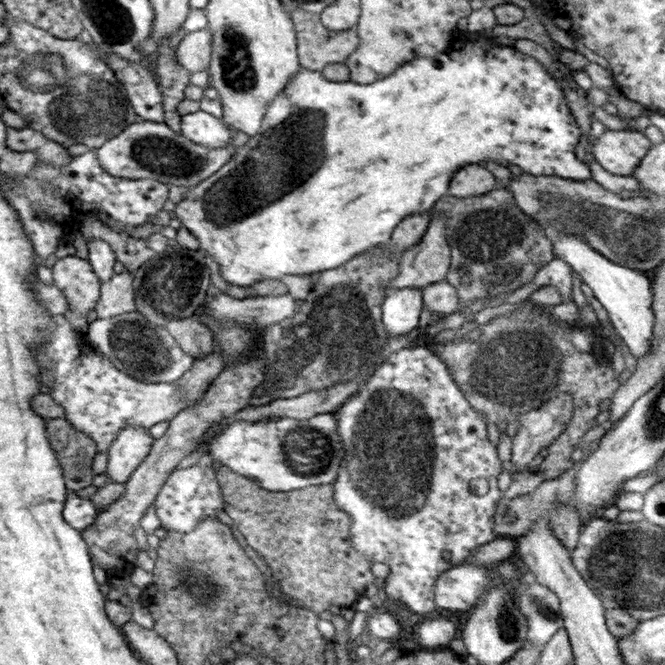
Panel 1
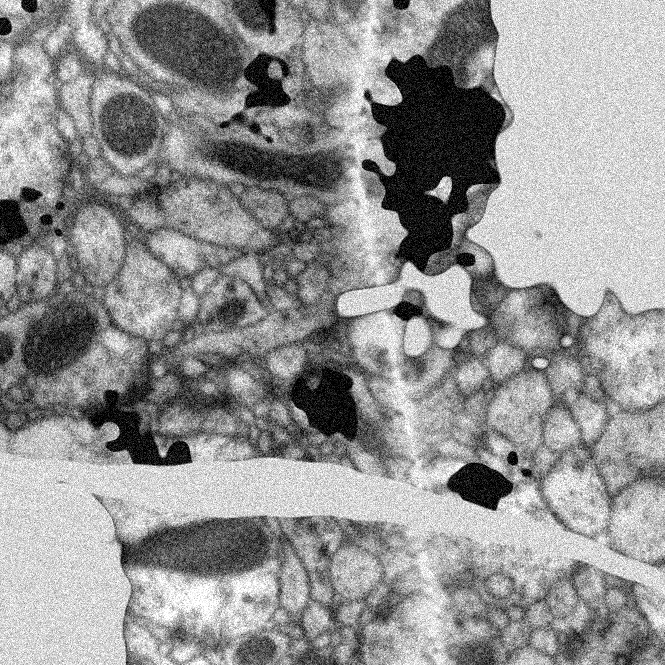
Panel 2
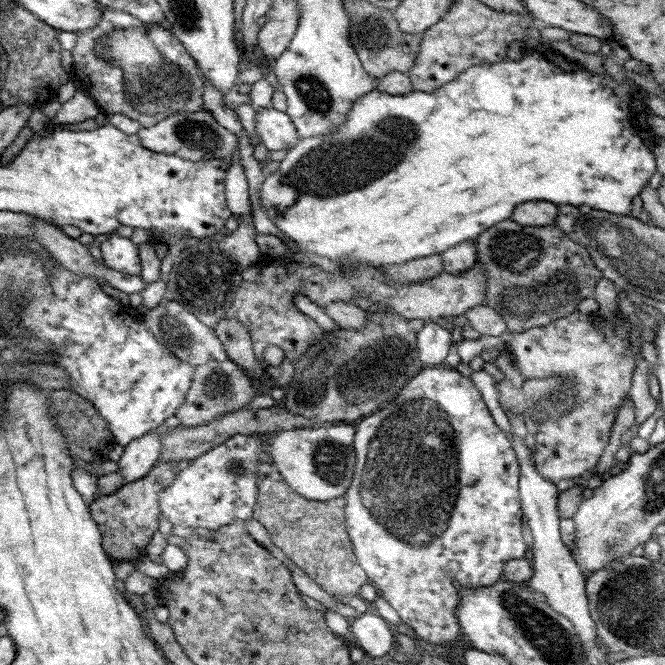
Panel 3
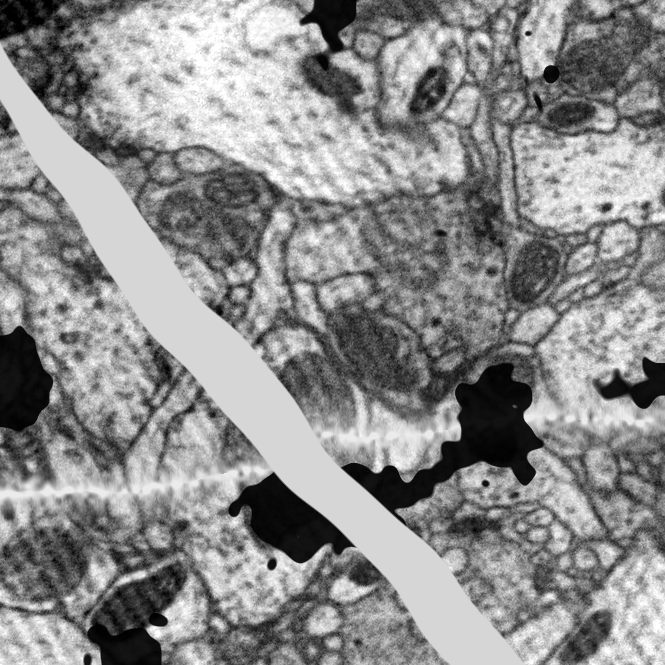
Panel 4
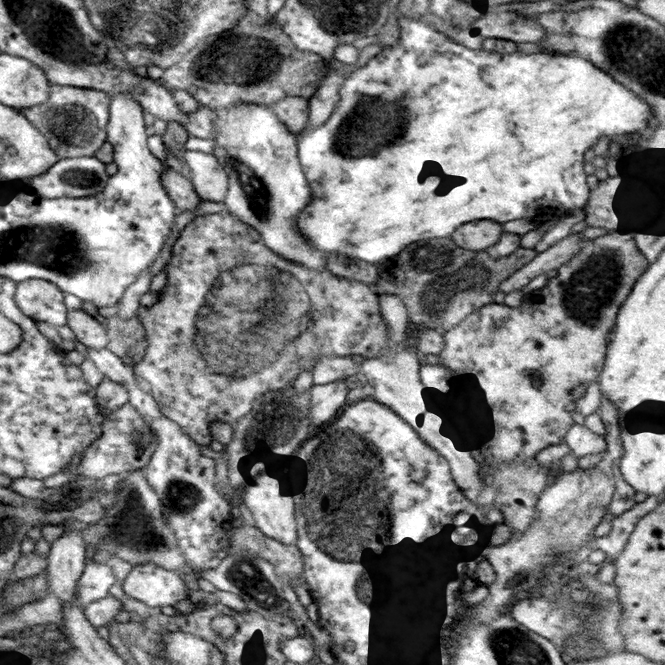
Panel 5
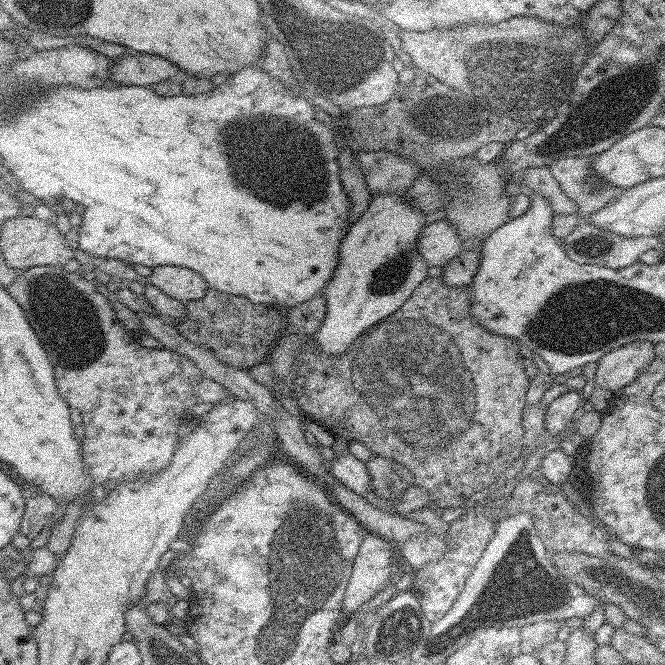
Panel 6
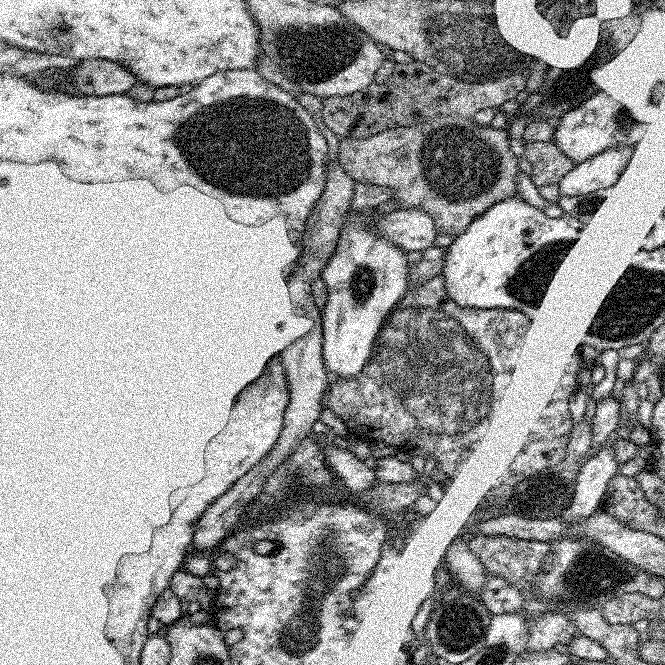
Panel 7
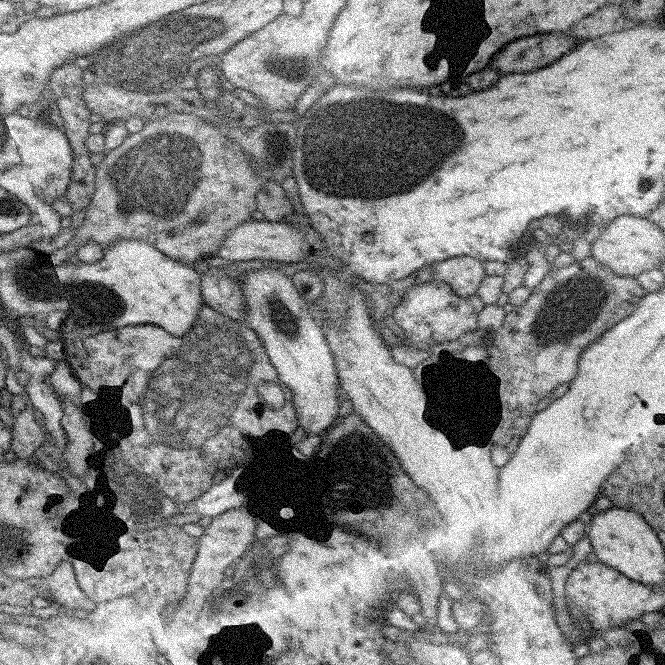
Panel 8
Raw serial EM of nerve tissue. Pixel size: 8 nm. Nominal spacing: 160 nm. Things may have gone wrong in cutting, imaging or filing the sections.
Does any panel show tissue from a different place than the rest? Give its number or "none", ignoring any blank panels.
2

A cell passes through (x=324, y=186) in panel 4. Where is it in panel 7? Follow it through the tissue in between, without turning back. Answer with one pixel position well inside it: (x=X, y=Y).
(x=220, y=177)

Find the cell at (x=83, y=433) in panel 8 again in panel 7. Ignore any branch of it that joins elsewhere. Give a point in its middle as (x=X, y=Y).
(x=605, y=420)

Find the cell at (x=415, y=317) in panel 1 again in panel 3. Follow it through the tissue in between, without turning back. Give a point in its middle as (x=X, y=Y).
(x=434, y=342)

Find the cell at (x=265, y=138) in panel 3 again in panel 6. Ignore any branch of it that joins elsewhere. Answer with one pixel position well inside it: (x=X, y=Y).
(x=439, y=243)

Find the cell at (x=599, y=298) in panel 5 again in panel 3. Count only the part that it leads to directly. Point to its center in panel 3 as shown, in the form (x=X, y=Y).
(x=598, y=359)

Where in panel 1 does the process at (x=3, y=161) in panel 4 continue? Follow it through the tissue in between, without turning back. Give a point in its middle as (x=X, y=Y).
(x=617, y=152)

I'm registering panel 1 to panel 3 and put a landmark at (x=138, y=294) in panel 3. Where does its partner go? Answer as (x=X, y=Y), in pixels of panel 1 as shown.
(x=94, y=312)

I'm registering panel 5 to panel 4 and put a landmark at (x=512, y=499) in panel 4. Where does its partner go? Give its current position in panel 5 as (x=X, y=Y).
(x=165, y=562)

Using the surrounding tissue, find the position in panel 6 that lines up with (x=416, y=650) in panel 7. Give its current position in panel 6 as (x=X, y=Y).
(x=352, y=648)

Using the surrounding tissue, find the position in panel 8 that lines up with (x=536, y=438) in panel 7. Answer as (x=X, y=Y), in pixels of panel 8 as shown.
(x=138, y=438)

